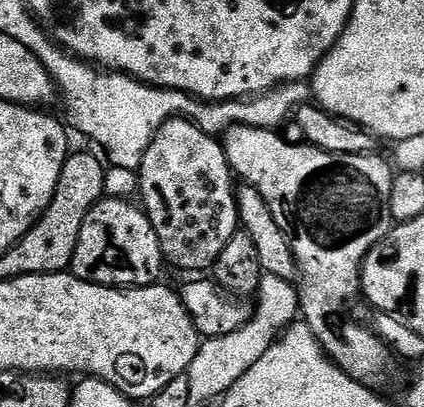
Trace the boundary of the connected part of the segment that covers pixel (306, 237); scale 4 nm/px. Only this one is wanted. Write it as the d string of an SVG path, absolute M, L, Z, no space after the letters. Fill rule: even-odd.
M232 124L230 128L221 137L221 144L227 162L231 165L231 172L240 182L252 185L260 193L277 226L291 244L298 272L303 279L303 285L298 290L302 320L311 329L311 334L315 336L324 354L343 372L368 389L382 390L382 385L390 379L391 372L395 369L396 358L392 349L366 324L363 326L355 321L342 321L339 318L339 304L360 296L363 261L369 251L377 243L381 243L381 239L385 239L385 235L393 228L389 211L392 166L387 166L379 155L333 155L306 143L292 143L286 136L270 129L236 124Z

